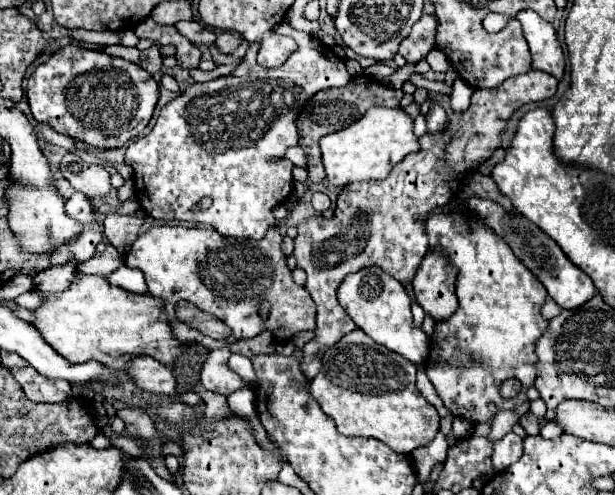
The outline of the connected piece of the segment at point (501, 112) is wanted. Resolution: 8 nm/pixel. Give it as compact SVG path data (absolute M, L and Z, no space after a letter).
M529 70L527 74L511 76L493 90L475 90L471 106L465 112L455 112L443 132L425 134L419 138L421 152L409 154L401 164L393 168L385 180L351 182L339 194L339 212L327 220L321 214L303 220L295 238L297 266L307 272L307 284L311 298L317 304L317 338L303 346L301 370L311 380L321 370L319 350L333 346L345 334L355 330L355 322L337 302L337 288L347 274L361 268L377 266L409 286L425 252L429 240L425 238L425 222L429 212L445 206L455 194L463 178L489 160L501 146L501 132L505 122L517 108L529 102L541 102L553 98L557 92L557 80L551 74Z

